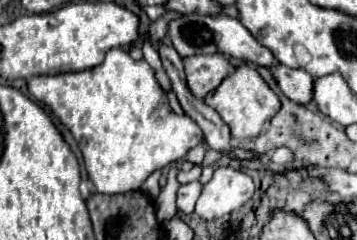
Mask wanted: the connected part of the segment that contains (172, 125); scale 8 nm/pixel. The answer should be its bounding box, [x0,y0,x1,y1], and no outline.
[28,49,202,195]

